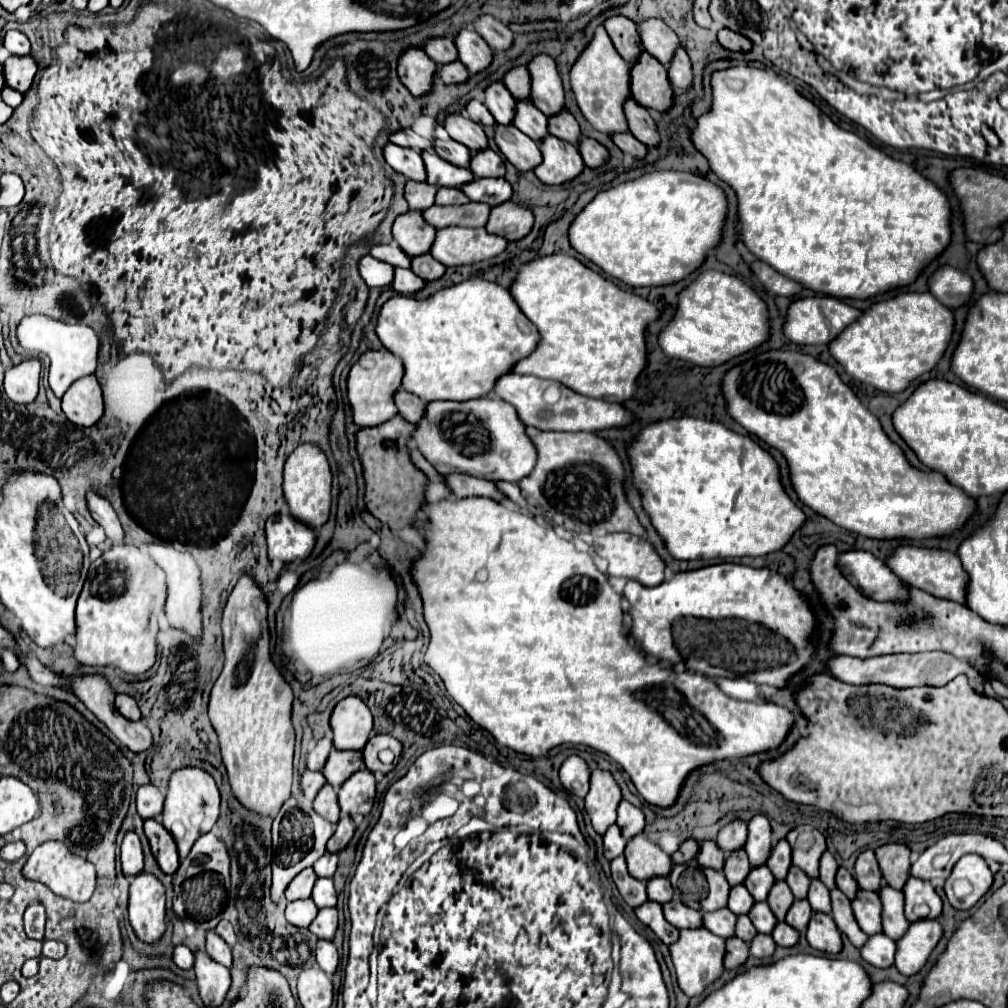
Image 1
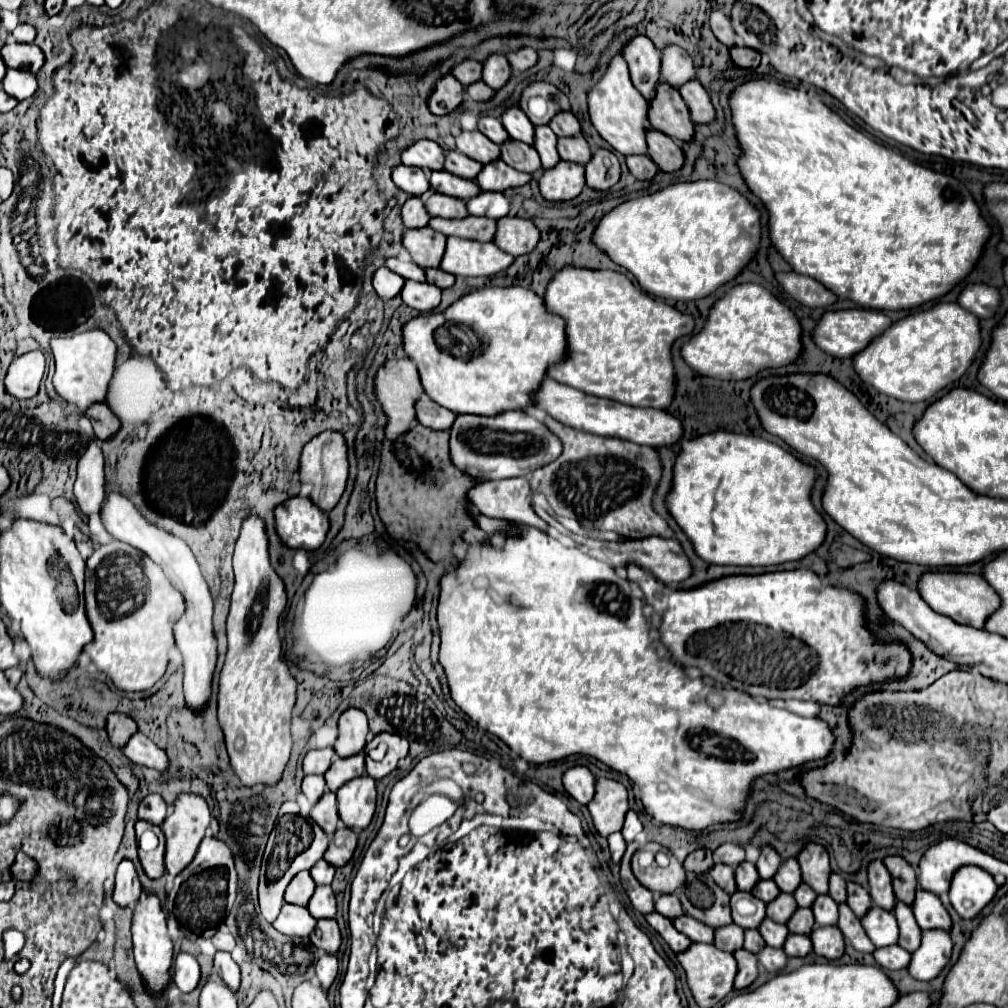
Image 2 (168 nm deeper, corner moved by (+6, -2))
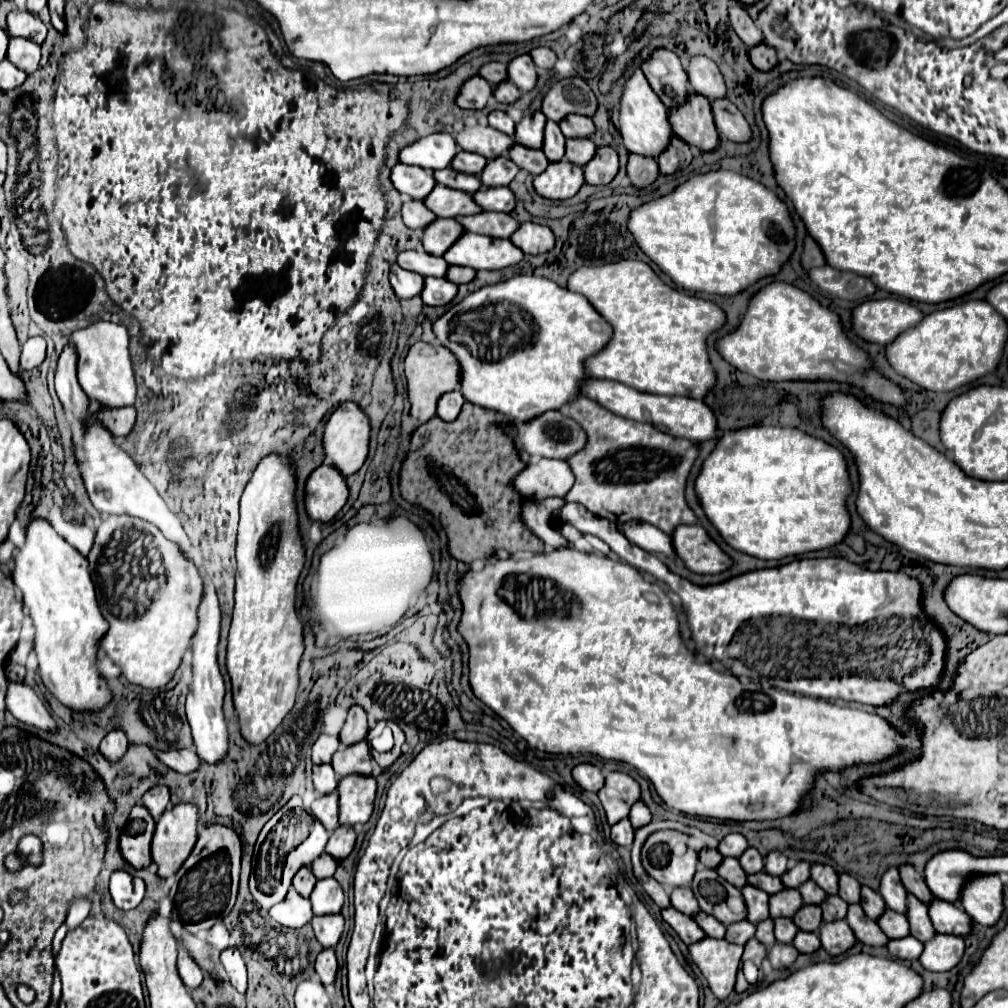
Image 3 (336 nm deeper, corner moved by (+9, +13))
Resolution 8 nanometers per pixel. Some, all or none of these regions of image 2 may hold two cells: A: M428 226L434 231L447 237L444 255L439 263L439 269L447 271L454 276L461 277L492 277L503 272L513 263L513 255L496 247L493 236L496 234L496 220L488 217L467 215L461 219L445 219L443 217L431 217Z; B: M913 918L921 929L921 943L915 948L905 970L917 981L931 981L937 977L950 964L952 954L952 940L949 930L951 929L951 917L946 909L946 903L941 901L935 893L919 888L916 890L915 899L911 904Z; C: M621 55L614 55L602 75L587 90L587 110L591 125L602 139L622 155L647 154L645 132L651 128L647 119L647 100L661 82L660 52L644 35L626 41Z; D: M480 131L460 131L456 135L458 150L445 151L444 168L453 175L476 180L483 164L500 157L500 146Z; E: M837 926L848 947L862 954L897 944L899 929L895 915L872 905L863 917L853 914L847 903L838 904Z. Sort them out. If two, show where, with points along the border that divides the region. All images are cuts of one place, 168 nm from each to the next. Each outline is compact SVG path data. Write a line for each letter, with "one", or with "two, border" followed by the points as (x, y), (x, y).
A: two, border (447, 237), (452, 235), (492, 242)
B: two, border (921, 930), (942, 928), (948, 932)
C: two, border (621, 55), (627, 66), (629, 79), (633, 86), (647, 99)
D: two, border (456, 150), (469, 156), (482, 164)
E: two, border (861, 918), (861, 926), (865, 934), (876, 947)

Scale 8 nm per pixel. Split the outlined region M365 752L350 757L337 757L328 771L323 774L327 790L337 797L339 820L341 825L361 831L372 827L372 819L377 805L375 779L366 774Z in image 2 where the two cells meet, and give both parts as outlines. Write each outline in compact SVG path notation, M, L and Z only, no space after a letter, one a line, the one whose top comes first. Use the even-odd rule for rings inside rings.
M365 752L350 757L337 757L328 771L323 774L327 790L335 793L344 786L344 783L366 774Z
M367 774L361 775L335 792L341 825L355 831L372 827L377 805L375 781Z

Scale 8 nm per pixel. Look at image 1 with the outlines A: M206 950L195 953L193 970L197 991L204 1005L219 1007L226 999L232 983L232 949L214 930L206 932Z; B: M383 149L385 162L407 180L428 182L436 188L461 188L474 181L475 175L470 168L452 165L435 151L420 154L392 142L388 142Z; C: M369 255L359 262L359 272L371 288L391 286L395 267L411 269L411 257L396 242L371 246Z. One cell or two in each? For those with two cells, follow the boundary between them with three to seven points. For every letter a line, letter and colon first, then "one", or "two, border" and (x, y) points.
A: two, border (205, 952), (218, 962), (230, 969)
B: two, border (421, 154), (424, 168), (427, 181)
C: two, border (369, 254), (389, 263), (394, 268)

